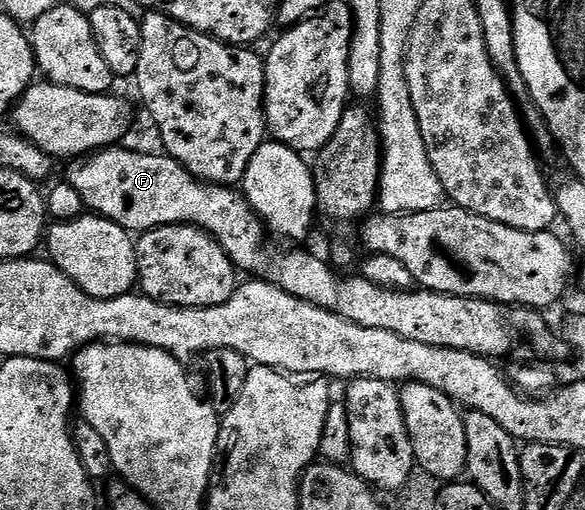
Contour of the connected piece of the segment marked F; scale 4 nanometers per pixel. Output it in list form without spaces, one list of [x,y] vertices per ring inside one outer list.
[[[110,146],[107,149],[98,150],[85,160],[77,159],[70,162],[67,169],[66,184],[75,187],[79,192],[86,208],[103,216],[116,225],[135,235],[140,235],[167,225],[194,225],[199,229],[211,234],[224,253],[231,259],[235,269],[247,272],[248,276],[259,278],[271,283],[291,295],[295,295],[304,301],[310,301],[312,305],[318,305],[337,313],[343,319],[355,323],[359,327],[375,327],[383,331],[391,331],[395,335],[403,335],[403,339],[411,339],[415,343],[427,343],[431,347],[443,347],[444,349],[458,349],[468,353],[476,353],[479,357],[498,359],[505,357],[513,349],[513,333],[526,337],[533,344],[533,349],[538,353],[538,358],[553,359],[549,357],[561,357],[567,350],[564,340],[561,341],[549,330],[549,325],[544,321],[542,314],[536,309],[524,307],[510,307],[499,305],[496,301],[478,301],[468,297],[448,297],[442,293],[428,291],[396,291],[375,287],[365,276],[340,277],[328,260],[320,261],[313,253],[300,253],[300,248],[285,247],[280,249],[278,242],[271,239],[267,232],[264,221],[258,216],[244,194],[232,186],[211,185],[190,175],[190,172],[178,163],[173,157],[165,153],[153,155],[151,153],[133,153],[125,147]]]

